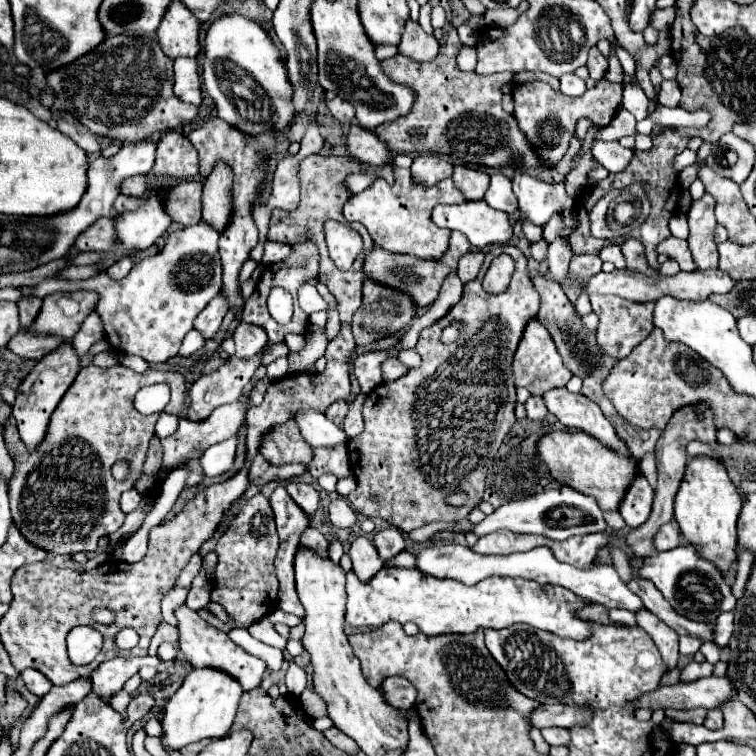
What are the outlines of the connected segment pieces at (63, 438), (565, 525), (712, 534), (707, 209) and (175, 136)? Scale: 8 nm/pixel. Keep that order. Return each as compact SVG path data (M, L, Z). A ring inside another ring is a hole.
M94 365L82 367L62 401L58 403L56 411L50 417L48 431L44 441L34 449L28 451L24 443L18 443L16 427L12 415L8 417L4 425L4 441L6 449L14 461L14 475L10 479L10 509L14 525L20 529L20 533L26 537L28 543L36 545L38 549L44 549L54 555L74 555L74 553L90 553L98 549L98 539L112 535L118 531L124 523L124 513L120 509L120 495L134 487L136 479L142 473L142 463L148 451L148 441L154 435L154 423L160 413L142 415L134 409L132 399L144 385L154 383L166 383L170 387L170 403L166 405L166 413L180 415L186 401L186 381L184 375L178 371L156 371L150 369L148 373L140 375L124 365L116 365L110 369L100 369ZM116 461L128 461L130 473L124 481L112 479L112 465Z
M562 487L562 489L546 489L544 493L532 495L524 501L510 501L502 507L498 507L494 513L486 515L486 519L478 525L474 525L474 531L478 537L488 535L496 529L512 529L512 531L520 531L520 533L538 533L550 539L568 539L574 535L586 535L586 533L598 533L598 531L606 531L606 521L602 517L602 509L598 507L598 503L576 491L570 487Z
M692 457L688 461L688 469L684 475L684 481L678 489L676 503L674 503L674 517L676 523L684 535L684 539L694 545L698 555L710 563L716 565L716 569L726 575L732 569L732 563L738 559L736 557L736 521L742 509L742 497L728 477L726 467L708 457Z
M704 193L702 199L692 203L688 213L688 245L698 269L702 271L718 267L718 247L714 243L714 229L718 223L714 217L714 207L716 199L710 193Z
M168 131L158 141L156 151L156 165L152 173L162 177L196 177L198 175L198 153L188 137L184 137L180 131Z

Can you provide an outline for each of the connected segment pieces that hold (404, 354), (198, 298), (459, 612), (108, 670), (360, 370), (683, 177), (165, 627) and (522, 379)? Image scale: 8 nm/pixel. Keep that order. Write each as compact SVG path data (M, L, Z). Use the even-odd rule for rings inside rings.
M415 349L400 351L398 359L408 368L416 368L422 362L421 357L416 353Z
M200 221L198 225L174 231L168 235L160 253L144 257L134 265L128 277L114 281L106 273L98 273L84 281L46 279L38 283L30 295L44 299L50 293L74 293L80 289L94 289L100 295L96 313L104 323L104 339L118 353L142 357L150 365L172 359L192 321L222 289L222 265L218 255L218 233Z
M384 567L370 583L358 581L350 571L346 575L346 593L346 623L352 627L382 627L388 621L414 621L424 635L466 635L478 629L506 629L514 623L526 623L576 641L584 641L592 635L590 621L578 619L576 615L576 609L588 605L584 599L574 597L572 591L566 591L564 587L540 585L528 579L494 575L468 587L456 579L424 577L418 569Z
M128 657L128 659L112 659L112 661L104 661L100 663L92 675L90 675L90 681L92 681L92 691L104 701L104 703L110 703L110 699L124 687L124 683L136 675L144 665L152 665L152 667L158 667L160 665L160 659L158 657Z
M394 347L392 351L370 351L354 359L352 369L356 373L356 379L360 381L362 393L370 393L380 383L380 363L388 357L396 357L400 347Z
M694 163L694 165L686 167L679 175L678 179L683 188L688 189L694 181L694 179L696 179L696 173L698 173L696 165L698 165L698 163Z
M160 623L160 629L156 631L156 635L152 637L152 643L150 643L150 655L156 655L156 649L160 643L164 641L170 641L170 643L176 643L178 641L178 629L168 625L168 623Z
M532 319L526 325L524 337L522 337L522 341L518 345L518 351L514 355L514 379L516 379L516 385L518 387L526 387L532 395L542 397L548 389L566 387L566 383L570 381L570 377L572 377L572 373L564 367L562 357L556 351L552 337L548 337L544 325L540 325L538 319Z

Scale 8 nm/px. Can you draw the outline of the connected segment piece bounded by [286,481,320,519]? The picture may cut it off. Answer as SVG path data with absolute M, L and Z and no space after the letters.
M298 481L288 483L288 485L286 485L286 491L288 491L288 495L292 497L292 501L308 515L308 519L312 519L314 513L316 513L316 509L318 509L318 503L320 503L318 491L312 489L312 485L298 483Z

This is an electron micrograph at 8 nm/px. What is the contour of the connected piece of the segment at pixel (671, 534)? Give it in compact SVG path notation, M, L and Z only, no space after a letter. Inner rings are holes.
M672 523L662 525L662 527L660 527L660 533L656 533L656 541L654 541L656 549L658 549L658 551L670 551L670 549L678 547L678 545L680 545L678 535L680 535L680 531L678 531L678 527L674 527Z

